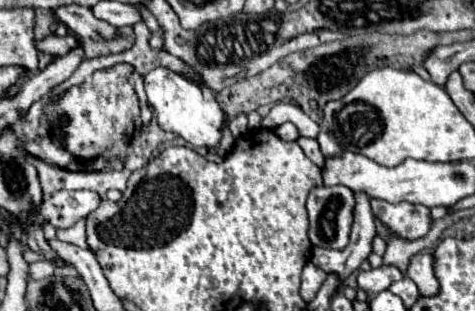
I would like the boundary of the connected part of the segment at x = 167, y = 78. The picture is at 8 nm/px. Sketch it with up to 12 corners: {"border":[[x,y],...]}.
{"border":[[158,66],[144,76],[158,124],[218,148],[226,112],[198,84]]}

